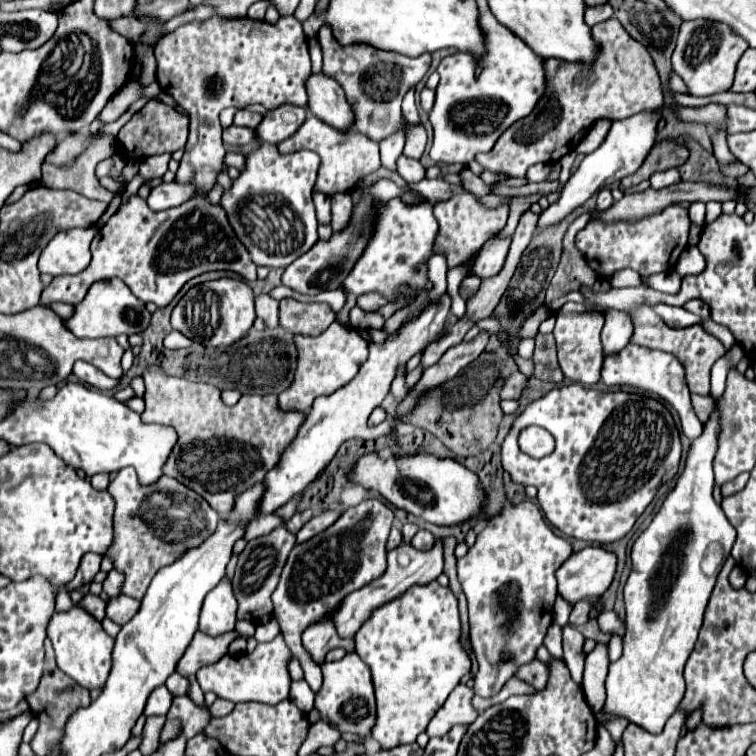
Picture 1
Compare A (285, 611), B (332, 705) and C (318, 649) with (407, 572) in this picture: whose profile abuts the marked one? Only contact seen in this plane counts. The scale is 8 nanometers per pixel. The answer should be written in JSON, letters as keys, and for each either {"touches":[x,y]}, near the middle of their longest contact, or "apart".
{"A":{"touches":[361,586]},"B":"apart","C":{"touches":[336,629]}}

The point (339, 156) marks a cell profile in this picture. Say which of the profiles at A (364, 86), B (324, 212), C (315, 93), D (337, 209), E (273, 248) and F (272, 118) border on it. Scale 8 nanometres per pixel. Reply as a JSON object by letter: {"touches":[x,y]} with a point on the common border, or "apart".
{"A":{"touches":[365,134]},"B":{"touches":[321,192]},"C":{"touches":[328,123]},"D":{"touches":[339,191]},"E":{"touches":[301,150]},"F":{"touches":[296,131]}}

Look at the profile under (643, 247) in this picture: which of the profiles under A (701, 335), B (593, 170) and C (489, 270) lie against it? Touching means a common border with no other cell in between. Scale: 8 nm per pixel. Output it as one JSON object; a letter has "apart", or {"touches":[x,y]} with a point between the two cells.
{"A":"apart","B":"apart","C":"apart"}

